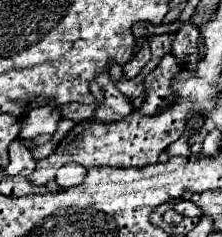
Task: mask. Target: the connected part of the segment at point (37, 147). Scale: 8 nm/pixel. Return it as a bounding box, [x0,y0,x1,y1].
[30,134,56,162]

